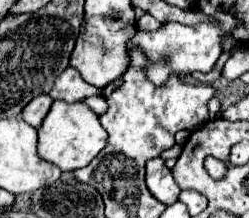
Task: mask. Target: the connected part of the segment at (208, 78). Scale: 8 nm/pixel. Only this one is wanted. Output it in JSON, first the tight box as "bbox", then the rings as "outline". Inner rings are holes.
{"bbox":[192,53,230,84],"outline":[[[222,53],[220,56],[216,66],[214,69],[208,73],[202,73],[202,72],[194,72],[192,73],[192,77],[194,77],[195,80],[204,83],[204,84],[212,84],[215,80],[217,80],[221,76],[221,71],[223,69],[223,66],[225,62],[229,59],[230,55],[228,53]]]}

